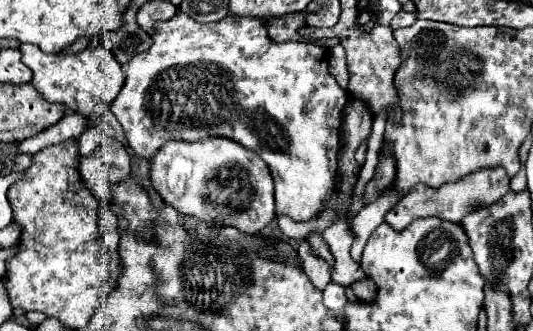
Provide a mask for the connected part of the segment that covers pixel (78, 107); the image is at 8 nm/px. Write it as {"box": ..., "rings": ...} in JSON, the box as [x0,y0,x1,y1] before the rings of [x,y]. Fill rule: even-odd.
{"box":[20,44,124,120],"rings":[[[22,44],[20,52],[22,52],[22,62],[34,74],[32,84],[42,94],[42,98],[46,98],[48,102],[66,104],[70,110],[84,114],[90,120],[96,120],[106,114],[106,104],[110,104],[118,96],[124,84],[122,66],[116,62],[116,58],[112,58],[112,54],[102,44],[88,46],[76,54],[66,54],[66,52],[44,54],[34,44]]]}

